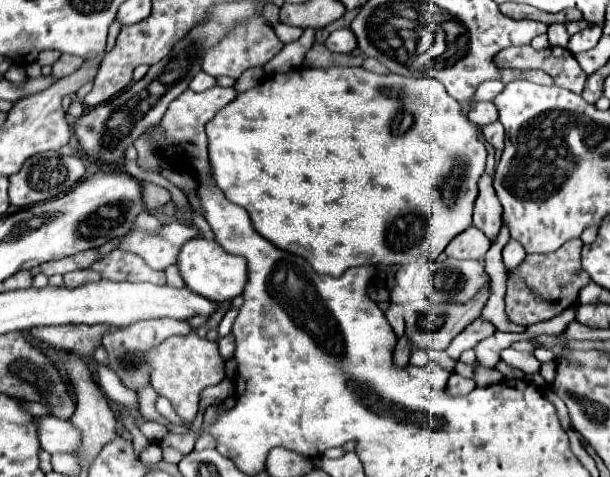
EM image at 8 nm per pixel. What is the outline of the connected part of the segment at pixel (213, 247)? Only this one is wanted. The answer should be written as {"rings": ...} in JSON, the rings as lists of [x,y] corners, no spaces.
{"rings":[[[202,236],[192,238],[190,242],[186,242],[180,248],[176,266],[180,270],[180,276],[182,276],[184,284],[192,292],[198,292],[200,296],[204,296],[208,300],[214,300],[218,304],[222,304],[226,300],[234,300],[236,296],[240,296],[244,286],[246,286],[246,278],[248,278],[246,260],[242,256],[228,254],[220,248],[220,244],[216,240],[206,240]]]}

